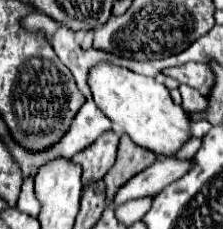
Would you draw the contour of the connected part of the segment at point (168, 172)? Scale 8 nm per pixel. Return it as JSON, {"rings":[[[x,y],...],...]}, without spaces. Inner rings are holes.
{"rings":[[[166,157],[166,159],[162,159],[162,163],[160,163],[160,159],[156,159],[156,163],[152,163],[146,171],[142,171],[134,179],[130,179],[130,183],[126,183],[122,187],[122,191],[116,193],[114,207],[124,201],[138,199],[142,195],[144,197],[158,195],[158,191],[162,191],[164,187],[168,187],[170,183],[174,183],[176,179],[186,175],[186,171],[190,171],[192,165],[194,165],[194,159]]]}

